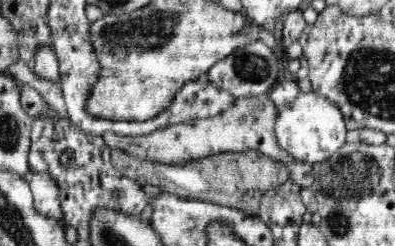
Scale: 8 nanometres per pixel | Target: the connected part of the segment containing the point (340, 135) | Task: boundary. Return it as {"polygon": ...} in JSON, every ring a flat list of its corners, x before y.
{"polygon":[[311,90,307,93,300,91,290,104,278,111,275,132,277,142,283,150,295,156,295,159,315,166,329,159,336,151,339,151,341,146,345,145,348,127,340,107,325,96]]}

